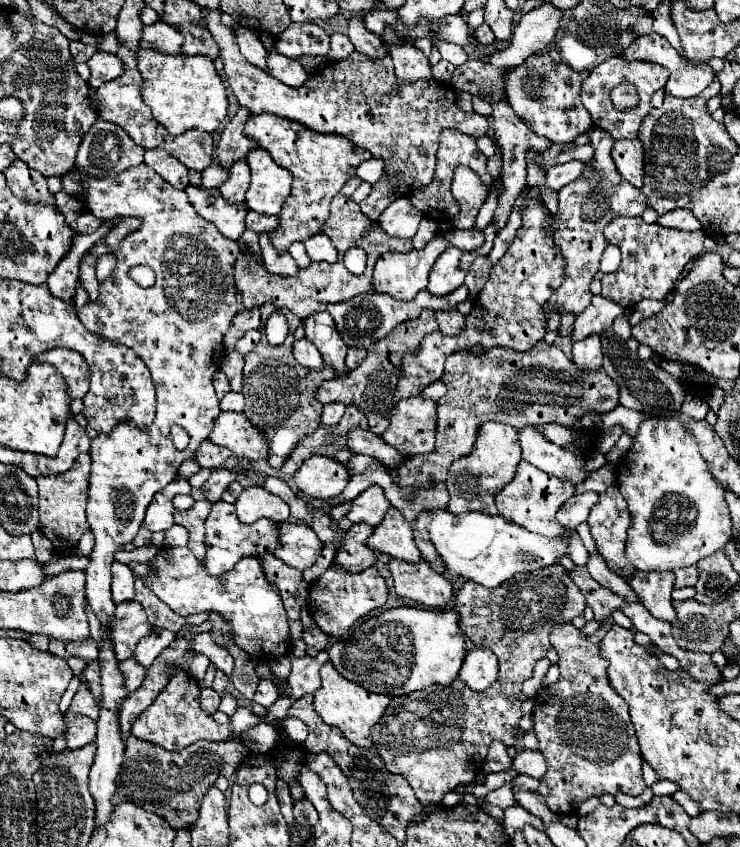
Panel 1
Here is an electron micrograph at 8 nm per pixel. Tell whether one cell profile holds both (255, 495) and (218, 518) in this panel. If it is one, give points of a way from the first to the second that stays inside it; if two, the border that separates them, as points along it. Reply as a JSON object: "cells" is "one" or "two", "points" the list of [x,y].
{"cells":"two","points":[[235,504],[236,514],[240,522],[244,524],[253,524],[264,518],[269,518],[279,523]]}

